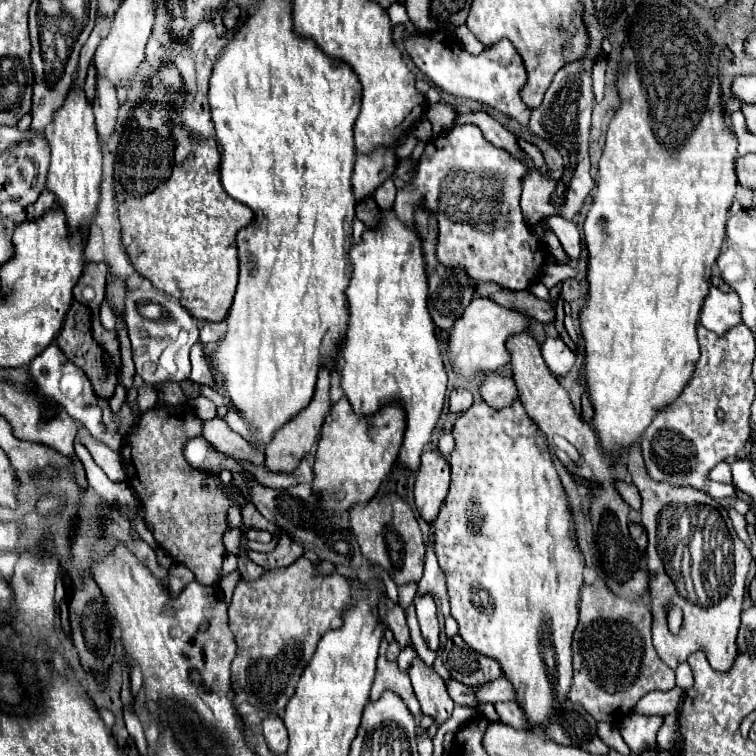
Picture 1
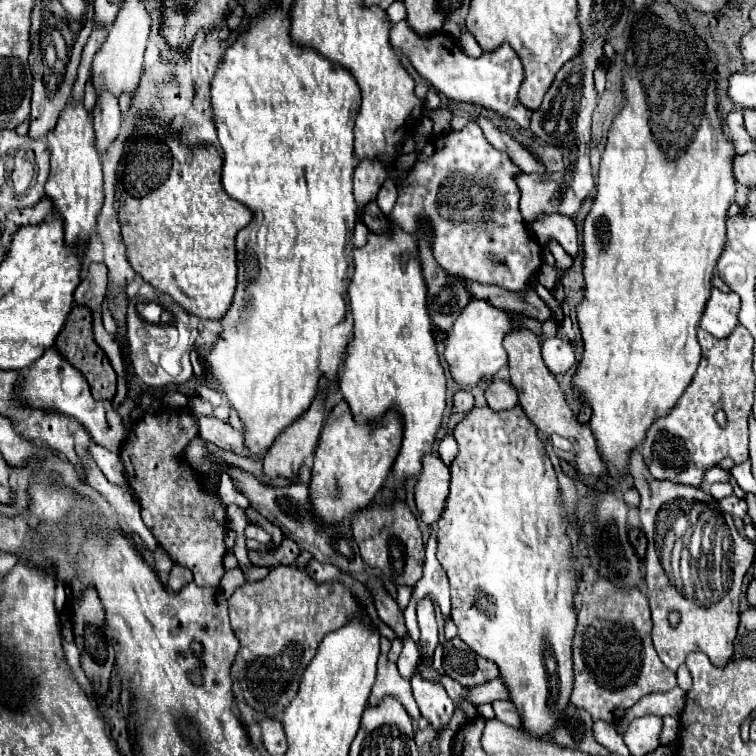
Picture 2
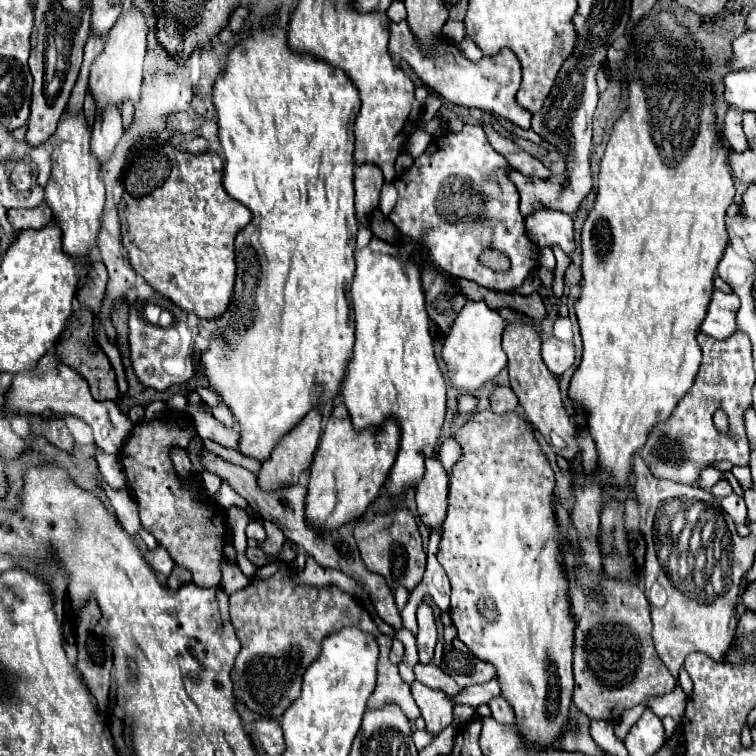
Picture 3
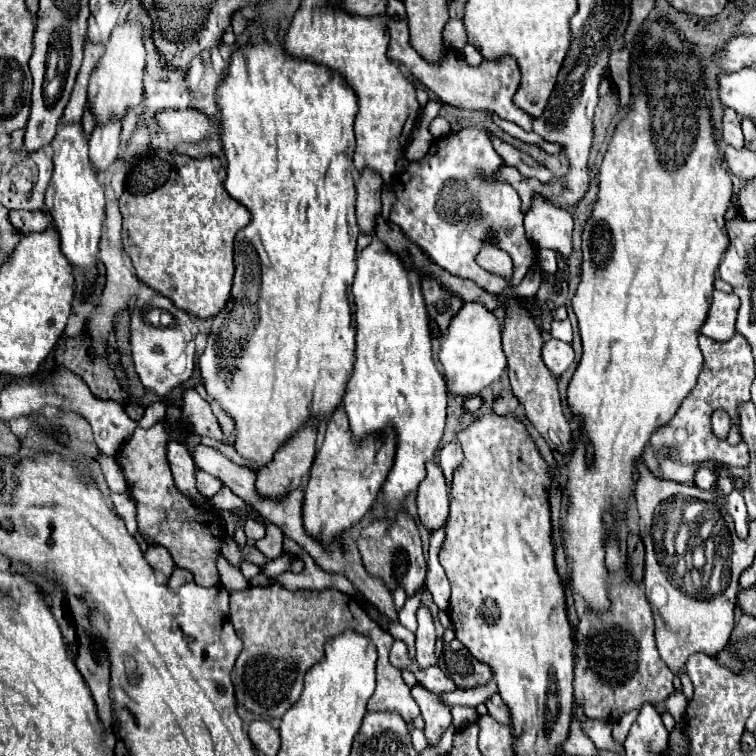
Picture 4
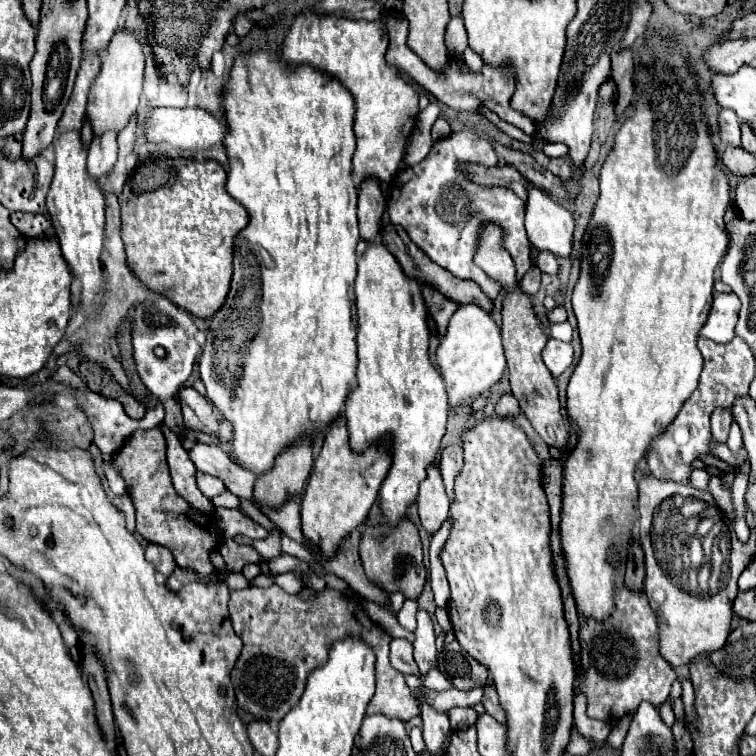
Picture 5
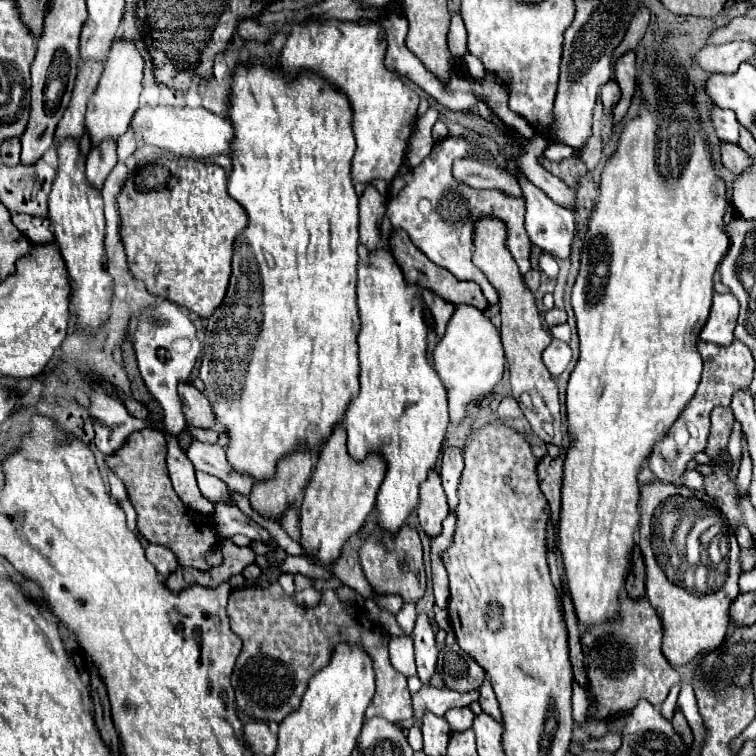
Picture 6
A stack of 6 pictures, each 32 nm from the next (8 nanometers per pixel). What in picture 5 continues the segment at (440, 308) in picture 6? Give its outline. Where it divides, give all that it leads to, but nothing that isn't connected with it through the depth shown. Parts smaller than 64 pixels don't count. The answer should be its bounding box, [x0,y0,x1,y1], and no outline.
[422,286,458,336]

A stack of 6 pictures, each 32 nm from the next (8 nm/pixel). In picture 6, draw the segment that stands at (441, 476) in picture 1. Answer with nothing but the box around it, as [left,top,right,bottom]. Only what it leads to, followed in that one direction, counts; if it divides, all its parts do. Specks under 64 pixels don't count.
[418,472,448,538]

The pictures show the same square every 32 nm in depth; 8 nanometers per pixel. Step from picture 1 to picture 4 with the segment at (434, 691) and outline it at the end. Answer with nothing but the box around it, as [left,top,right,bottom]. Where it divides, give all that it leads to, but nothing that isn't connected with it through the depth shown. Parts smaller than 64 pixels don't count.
[412,686,452,746]

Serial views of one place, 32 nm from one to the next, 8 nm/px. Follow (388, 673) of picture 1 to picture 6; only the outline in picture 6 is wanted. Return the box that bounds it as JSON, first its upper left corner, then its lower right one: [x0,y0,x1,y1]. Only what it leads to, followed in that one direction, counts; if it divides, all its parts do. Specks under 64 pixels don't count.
[228,582,412,724]

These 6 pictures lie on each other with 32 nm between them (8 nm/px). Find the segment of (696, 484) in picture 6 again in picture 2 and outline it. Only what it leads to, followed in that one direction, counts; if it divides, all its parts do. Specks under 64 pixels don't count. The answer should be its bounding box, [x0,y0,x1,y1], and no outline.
[704,466,728,484]

